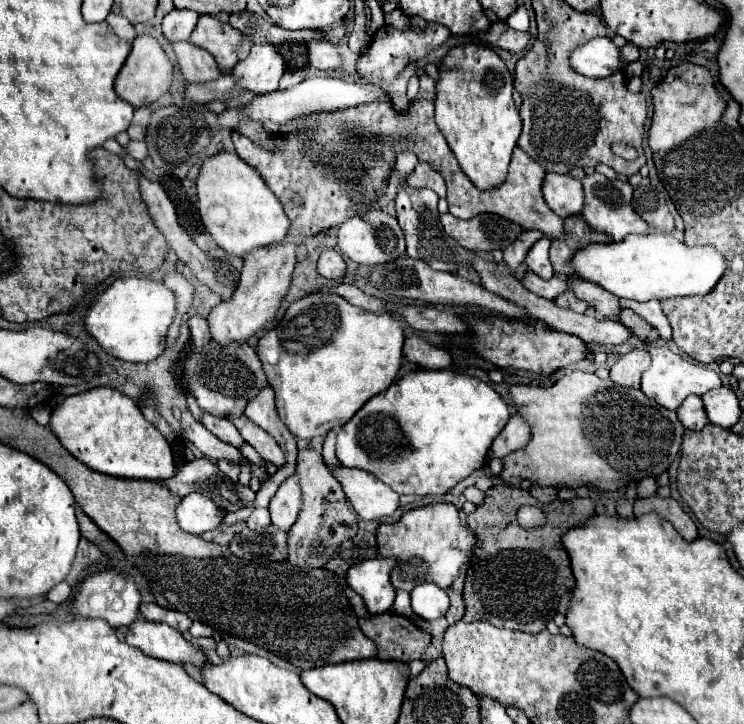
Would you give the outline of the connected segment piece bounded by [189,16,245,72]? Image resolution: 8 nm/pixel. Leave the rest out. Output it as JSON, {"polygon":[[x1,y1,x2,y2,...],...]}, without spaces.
{"polygon":[[201,16,197,22,197,28,193,30,193,36,189,38,193,44,209,50,213,58,217,60,221,72,231,72,235,64,239,62,237,48,245,40,245,36,221,20,213,16]]}

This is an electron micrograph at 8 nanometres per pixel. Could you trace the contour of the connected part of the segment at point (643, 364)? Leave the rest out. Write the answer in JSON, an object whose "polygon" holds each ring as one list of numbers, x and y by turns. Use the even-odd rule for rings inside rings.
{"polygon":[[643,348,631,350,615,362,615,366,611,368,611,380,619,386,639,388,639,378,645,368,649,368,649,352]]}

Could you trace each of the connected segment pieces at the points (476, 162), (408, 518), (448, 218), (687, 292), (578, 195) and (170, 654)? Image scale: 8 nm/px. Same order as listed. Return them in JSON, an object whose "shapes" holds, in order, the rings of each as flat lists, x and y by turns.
{"shapes":[[[457,46,439,66,435,120,463,174,479,190,493,190,505,182,513,148,521,136,521,118,511,92,513,76,491,48]],[[443,502,411,510,399,522,383,524,377,530,379,554,397,558,397,566,391,572,391,582,397,590,413,590,421,582,433,582,447,590,471,560,477,542,477,534,461,524,459,510]],[[447,212,441,214,439,220,453,240,473,252,503,250,513,244,523,232,521,226,495,214,479,214,471,220,459,220]],[[665,232,627,236,621,244,589,246,573,258,575,276,603,286,607,292,637,302,665,300,677,296,705,296,723,278,727,256,713,246,687,246]],[[547,174,543,180,543,196,549,208,561,218,583,212,585,192,581,180,571,174]],[[139,616,133,624,127,626,127,644,137,646,145,654,159,658,159,660,169,660,177,664,191,662,197,668,203,668,207,664,207,658,203,652,195,650,181,632,171,628,169,624,163,622,151,622]]]}

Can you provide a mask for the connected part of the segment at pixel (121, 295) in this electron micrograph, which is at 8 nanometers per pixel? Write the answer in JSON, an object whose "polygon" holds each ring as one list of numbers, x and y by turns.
{"polygon":[[127,276,115,280,103,294,97,296,87,310,89,334,115,358,127,362,151,362,159,358,167,346,167,332,177,314,175,292,163,282,149,276]]}

